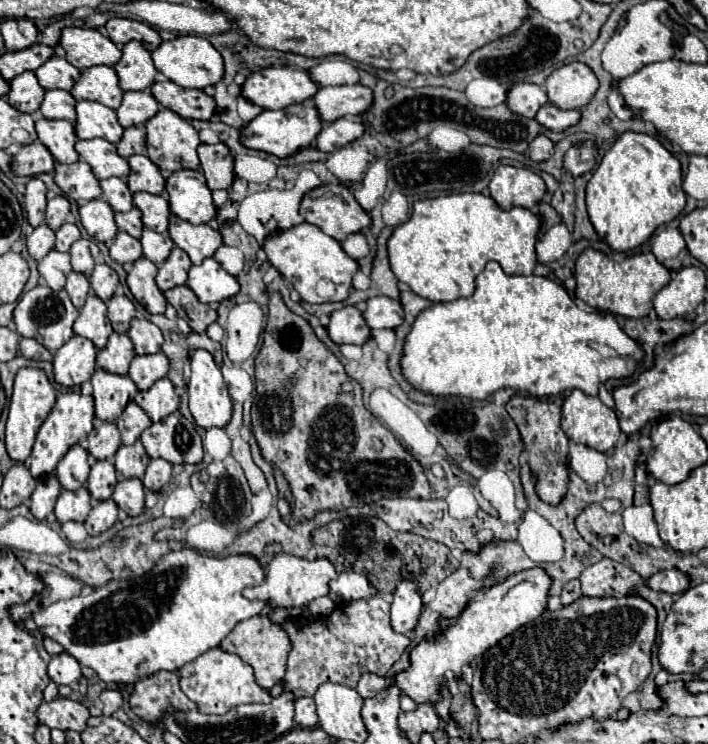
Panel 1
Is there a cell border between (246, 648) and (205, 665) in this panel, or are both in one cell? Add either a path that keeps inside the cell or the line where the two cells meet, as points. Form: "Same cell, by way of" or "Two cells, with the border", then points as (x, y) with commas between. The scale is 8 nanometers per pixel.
Two cells, with the border (220, 647), (226, 650), (226, 652), (235, 652), (244, 662), (251, 664), (252, 668), (254, 668), (256, 682), (262, 688), (271, 689)

